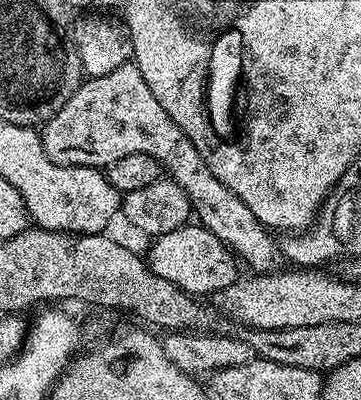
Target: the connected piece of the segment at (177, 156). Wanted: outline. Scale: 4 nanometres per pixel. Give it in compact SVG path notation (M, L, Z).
M130 62L119 66L106 76L88 77L71 95L66 105L43 125L40 134L43 150L47 150L47 158L51 158L51 162L59 166L87 166L104 170L111 162L119 162L119 158L127 158L127 154L144 152L151 154L151 158L157 160L171 179L179 186L183 186L183 190L189 196L190 205L195 209L199 224L232 249L243 261L244 267L246 264L250 268L248 270L250 273L269 274L278 267L276 264L277 256L279 260L279 244L276 239L273 241L269 237L272 236L270 229L261 224L259 218L255 218L255 214L251 214L251 210L243 206L241 199L231 194L231 190L227 190L227 186L223 186L219 178L215 178L215 174L211 174L207 162L203 162L191 138L187 138L187 134L183 134L183 130L175 126L171 114L167 114L167 110L159 106L159 98L155 98L155 94L151 94L151 86L143 82L143 74L136 63Z

